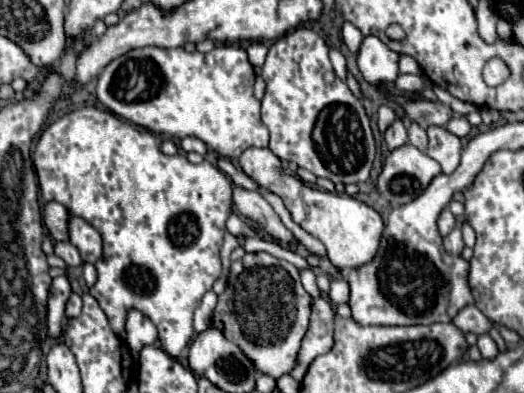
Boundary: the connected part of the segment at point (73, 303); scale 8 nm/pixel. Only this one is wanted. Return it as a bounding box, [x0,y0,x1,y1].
[66,292,82,318]

